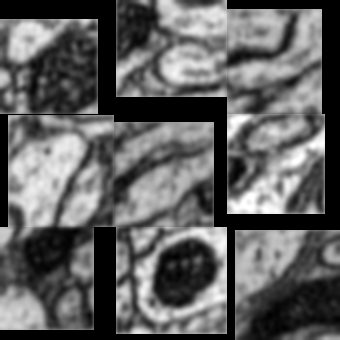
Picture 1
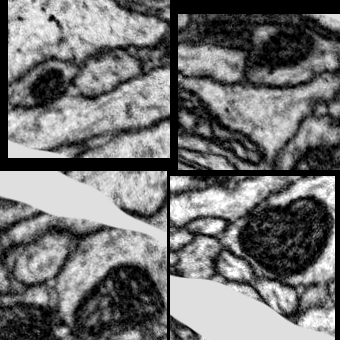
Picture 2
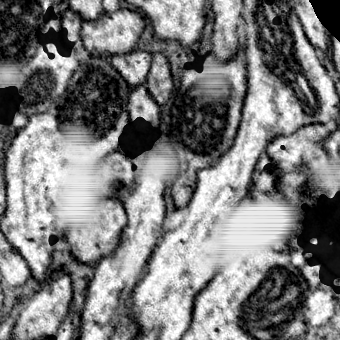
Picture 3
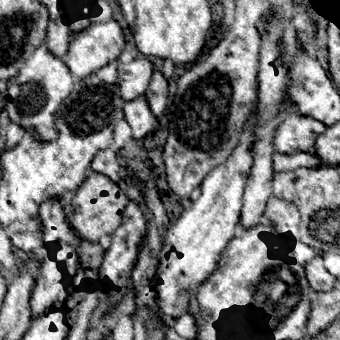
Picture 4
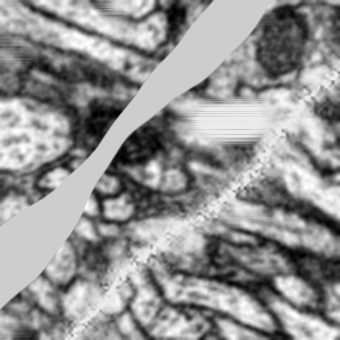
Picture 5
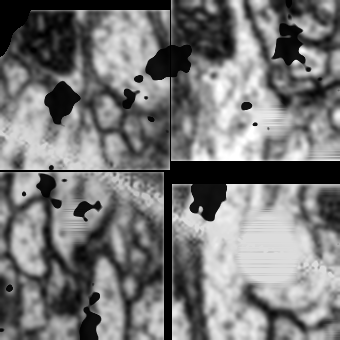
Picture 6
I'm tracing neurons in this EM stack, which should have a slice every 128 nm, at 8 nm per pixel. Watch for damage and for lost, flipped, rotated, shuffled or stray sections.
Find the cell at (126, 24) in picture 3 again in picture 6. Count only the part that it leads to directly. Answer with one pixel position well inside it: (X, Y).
(29, 120)

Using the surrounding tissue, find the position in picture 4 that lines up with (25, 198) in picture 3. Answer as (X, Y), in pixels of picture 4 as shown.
(25, 197)

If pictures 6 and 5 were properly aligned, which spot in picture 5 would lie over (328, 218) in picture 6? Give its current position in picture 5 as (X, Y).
(291, 68)

